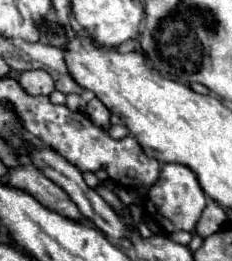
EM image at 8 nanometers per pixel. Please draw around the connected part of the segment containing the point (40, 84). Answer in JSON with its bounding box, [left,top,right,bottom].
[19,70,55,96]

